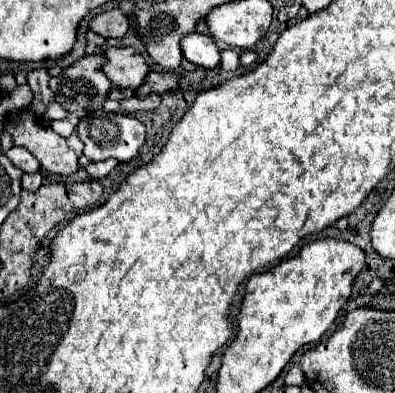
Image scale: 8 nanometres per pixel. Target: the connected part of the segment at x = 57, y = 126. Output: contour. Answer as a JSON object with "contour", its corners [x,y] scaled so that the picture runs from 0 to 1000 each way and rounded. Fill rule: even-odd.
{"contour":[[[149,303],[149,308],[134,308],[129,313],[129,328],[139,338],[149,338],[154,349],[175,349],[185,333],[190,333],[190,318],[175,308],[175,303]]]}

